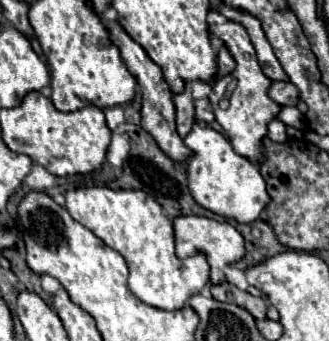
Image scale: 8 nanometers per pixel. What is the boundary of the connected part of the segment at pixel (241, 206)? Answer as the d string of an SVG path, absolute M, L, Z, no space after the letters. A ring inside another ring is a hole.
M198 122L192 126L192 132L184 138L184 144L192 150L192 156L188 158L188 188L192 198L202 208L226 218L236 218L244 224L250 224L260 218L266 204L270 202L270 196L256 164L236 154L230 142L220 132L208 126L200 126Z

